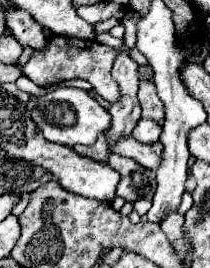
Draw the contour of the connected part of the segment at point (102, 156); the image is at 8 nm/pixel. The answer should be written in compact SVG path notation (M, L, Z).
M98 135L96 143L90 145L90 147L86 147L86 145L76 145L74 151L80 153L80 155L86 155L86 157L92 157L92 159L96 159L96 161L102 161L102 163L108 159L108 145L106 145L106 137L104 137L104 135Z

